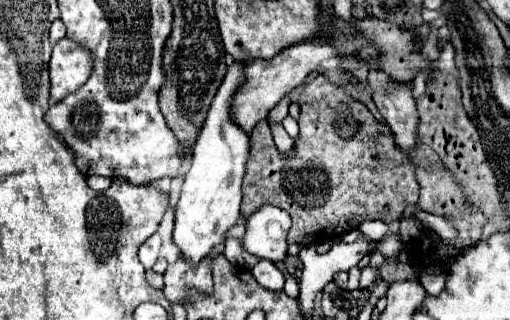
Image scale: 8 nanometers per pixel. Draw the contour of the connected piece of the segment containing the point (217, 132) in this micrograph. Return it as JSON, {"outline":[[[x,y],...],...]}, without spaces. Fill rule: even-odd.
{"outline":[[[237,62],[227,70],[223,84],[219,86],[219,92],[213,98],[209,116],[193,148],[193,160],[185,176],[181,198],[175,206],[173,242],[177,244],[181,256],[191,266],[197,266],[207,254],[211,254],[211,250],[225,240],[227,230],[235,226],[237,220],[241,218],[239,204],[241,204],[245,162],[249,156],[249,136],[231,120],[229,114],[231,100],[241,82],[243,82],[243,62]]]}

